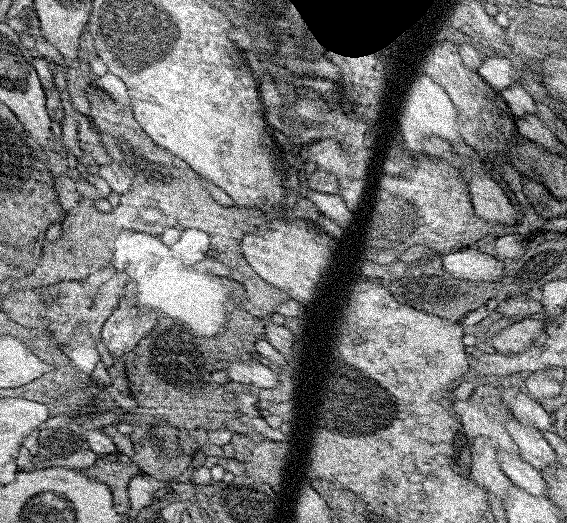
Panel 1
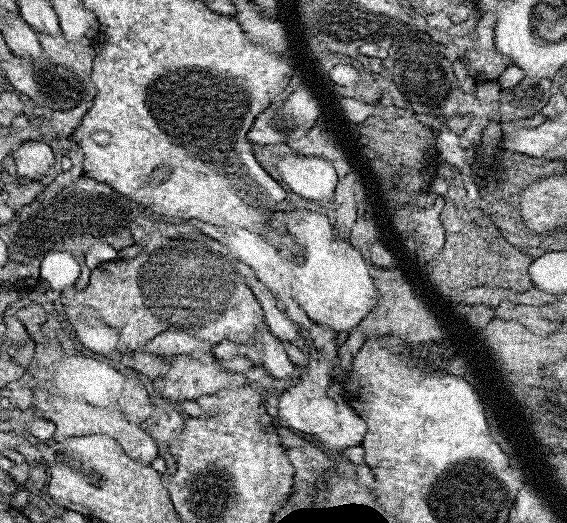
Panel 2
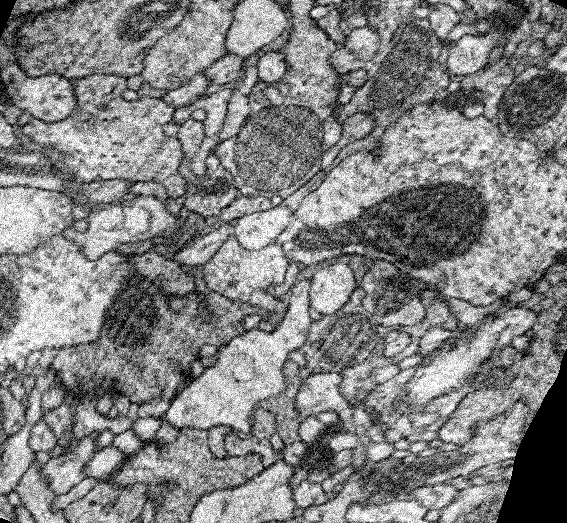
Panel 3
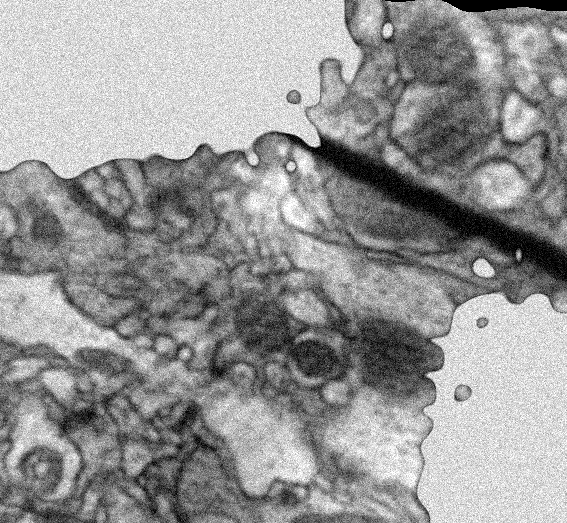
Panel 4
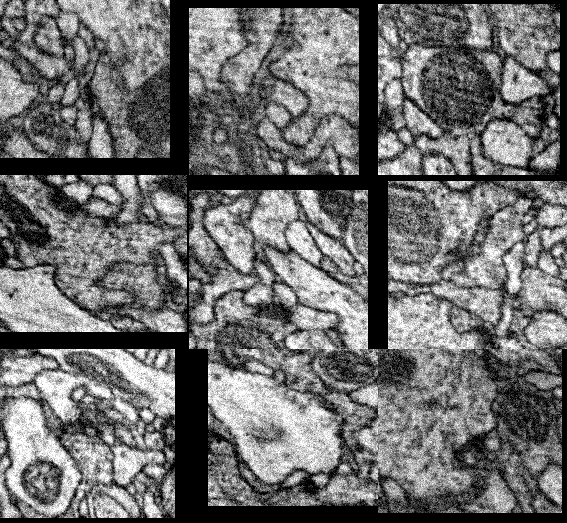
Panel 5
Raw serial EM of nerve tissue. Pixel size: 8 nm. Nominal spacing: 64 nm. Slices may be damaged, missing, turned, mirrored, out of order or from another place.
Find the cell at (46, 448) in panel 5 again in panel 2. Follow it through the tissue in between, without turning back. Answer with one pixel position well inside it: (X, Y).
(514, 36)

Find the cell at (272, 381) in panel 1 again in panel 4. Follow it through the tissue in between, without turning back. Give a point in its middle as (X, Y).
(193, 332)

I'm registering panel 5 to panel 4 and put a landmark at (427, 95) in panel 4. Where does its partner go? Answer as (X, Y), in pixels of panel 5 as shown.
(430, 56)

